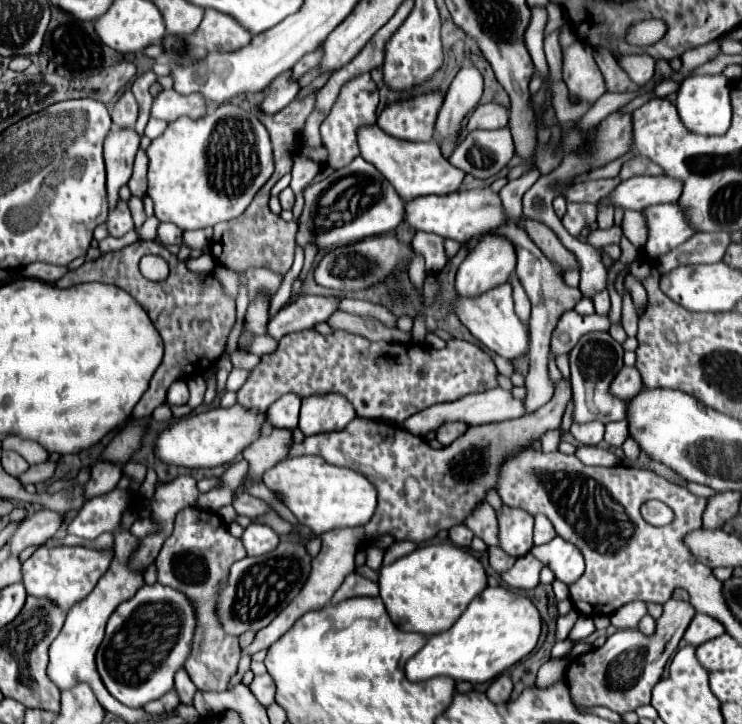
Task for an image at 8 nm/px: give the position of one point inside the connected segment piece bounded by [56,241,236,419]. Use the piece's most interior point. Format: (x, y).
(193, 316)

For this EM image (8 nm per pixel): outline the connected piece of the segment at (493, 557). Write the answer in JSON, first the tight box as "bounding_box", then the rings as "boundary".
{"bounding_box":[488,547,516,573],"boundary":[[[490,547],[488,551],[490,551],[490,565],[492,565],[492,569],[494,569],[496,573],[506,573],[506,571],[512,569],[512,565],[516,563],[514,557],[506,555],[506,553],[504,553],[502,549],[498,549],[498,547]]]}

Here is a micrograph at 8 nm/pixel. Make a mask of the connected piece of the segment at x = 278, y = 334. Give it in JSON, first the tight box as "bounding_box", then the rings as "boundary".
{"bounding_box":[266,295,338,341],"boundary":[[[304,295],[298,303],[292,303],[268,321],[266,335],[274,341],[280,341],[286,333],[310,329],[316,323],[326,321],[336,311],[338,297],[324,297],[324,295]]]}

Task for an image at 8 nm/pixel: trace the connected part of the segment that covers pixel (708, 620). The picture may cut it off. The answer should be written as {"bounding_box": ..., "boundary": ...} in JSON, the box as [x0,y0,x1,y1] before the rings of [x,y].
{"bounding_box":[684,613,724,647],"boundary":[[[696,613],[694,619],[692,619],[692,623],[690,623],[690,627],[688,627],[686,633],[684,633],[684,639],[686,639],[690,645],[698,647],[698,645],[702,645],[702,643],[706,643],[706,641],[722,635],[722,633],[724,633],[724,625],[722,625],[720,621],[716,621],[716,619],[710,617],[710,615]]]}

